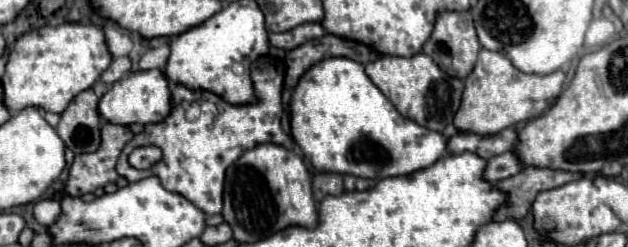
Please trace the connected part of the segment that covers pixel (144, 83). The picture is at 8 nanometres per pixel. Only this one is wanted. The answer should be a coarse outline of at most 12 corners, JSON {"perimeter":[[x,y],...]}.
{"perimeter":[[159,68],[115,82],[99,102],[113,124],[153,124],[171,112]]}

